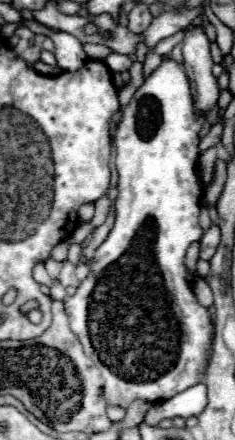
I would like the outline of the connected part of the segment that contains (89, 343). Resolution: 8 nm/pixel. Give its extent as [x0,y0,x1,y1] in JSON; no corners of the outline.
[64,60,212,406]

